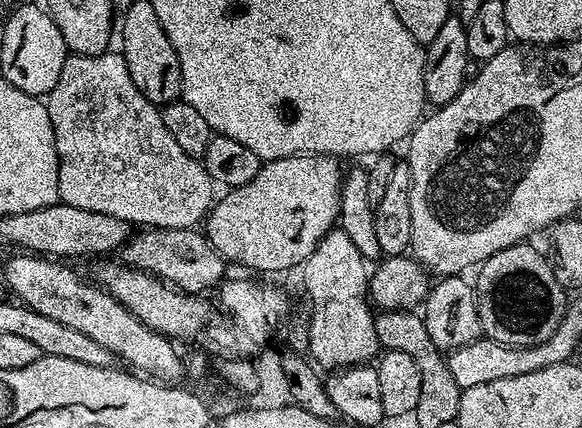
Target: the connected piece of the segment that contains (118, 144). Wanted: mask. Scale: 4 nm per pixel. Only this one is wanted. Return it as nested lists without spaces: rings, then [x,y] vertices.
[[[123,53],[69,55],[58,83],[47,94],[46,104],[56,144],[56,170],[63,204],[82,207],[82,211],[102,211],[102,215],[126,219],[134,227],[154,229],[191,229],[207,218],[214,204],[212,178],[197,158],[186,155],[174,143],[174,135],[162,123],[160,109],[134,87]]]

